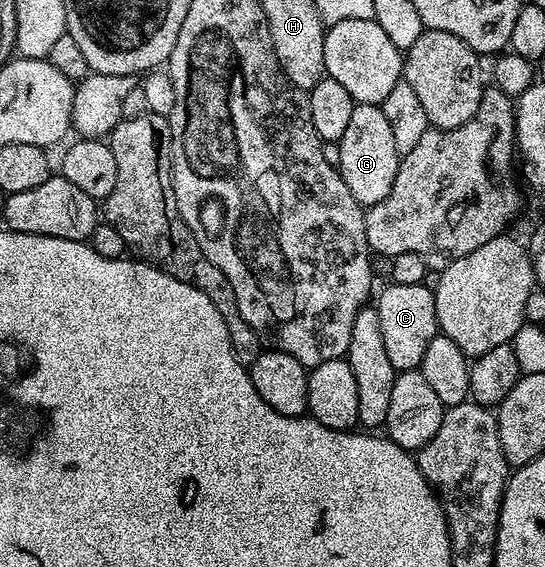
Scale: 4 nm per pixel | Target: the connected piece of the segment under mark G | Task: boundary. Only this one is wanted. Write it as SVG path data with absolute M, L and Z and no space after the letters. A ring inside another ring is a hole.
M354 103L351 110L351 122L343 138L336 141L339 150L339 171L347 190L355 197L355 202L363 206L378 204L391 194L399 157L395 150L395 137L391 135L391 125L387 123L387 114L379 104Z

